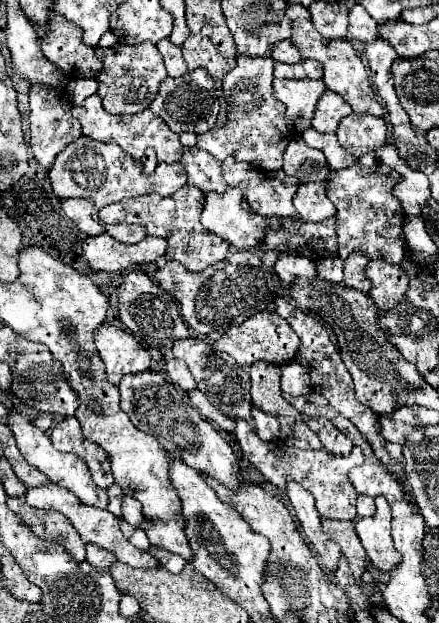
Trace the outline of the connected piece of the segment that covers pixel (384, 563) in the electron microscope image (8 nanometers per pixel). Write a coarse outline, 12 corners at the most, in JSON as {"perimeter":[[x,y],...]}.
{"perimeter":[[375,496],[371,518],[355,532],[373,566],[399,566],[391,538],[391,506]]}

